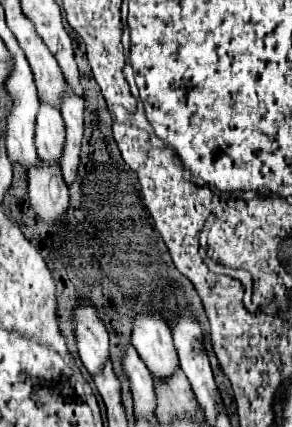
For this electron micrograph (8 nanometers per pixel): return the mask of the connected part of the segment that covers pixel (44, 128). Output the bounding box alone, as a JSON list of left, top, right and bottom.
[34,102,64,160]

